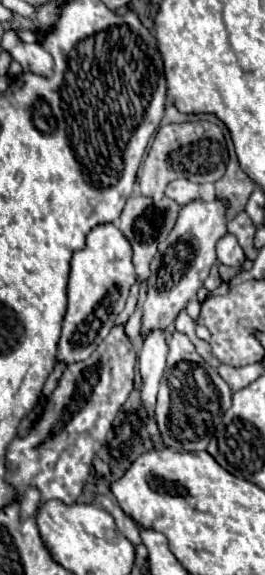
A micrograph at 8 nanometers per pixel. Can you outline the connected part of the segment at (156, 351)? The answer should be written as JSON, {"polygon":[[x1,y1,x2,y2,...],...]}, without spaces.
{"polygon":[[152,331,144,339,144,347,138,355,138,365,140,365,140,377,142,377,142,403,148,411,146,419,146,433,148,439,156,443,156,447,166,449,166,445,160,439,160,431,154,419,154,407,156,407,156,393,158,385,166,367,166,355,168,355,168,345,166,345,166,333,164,331]]}

